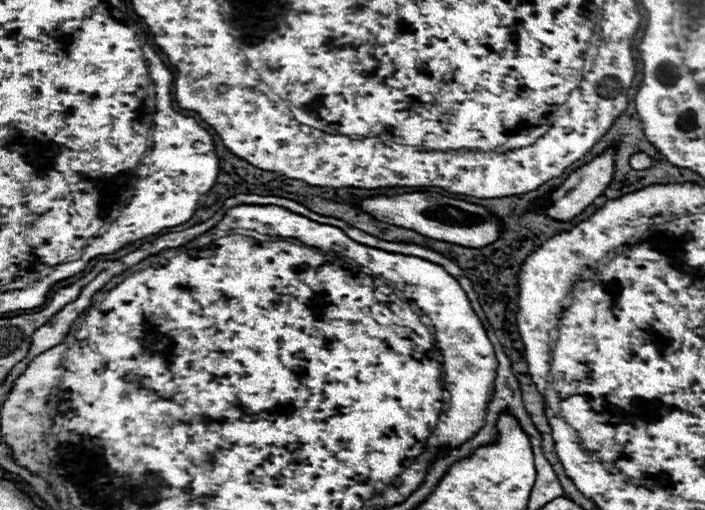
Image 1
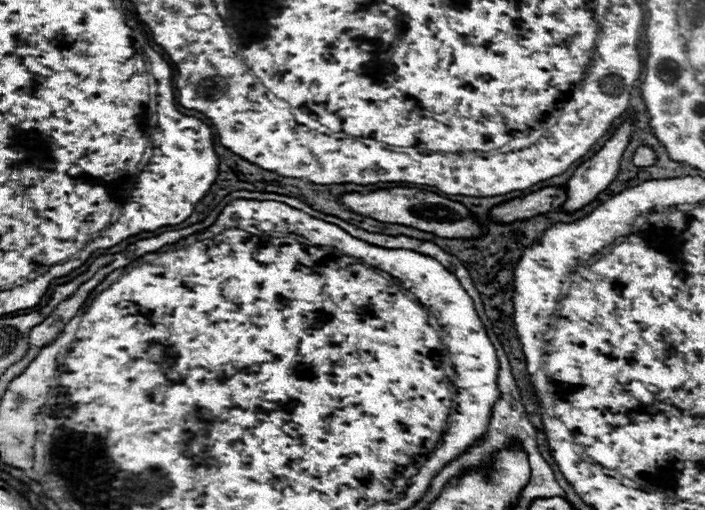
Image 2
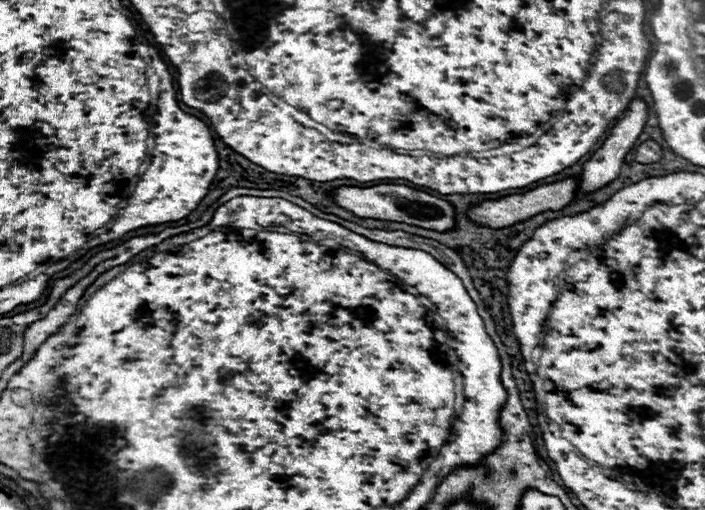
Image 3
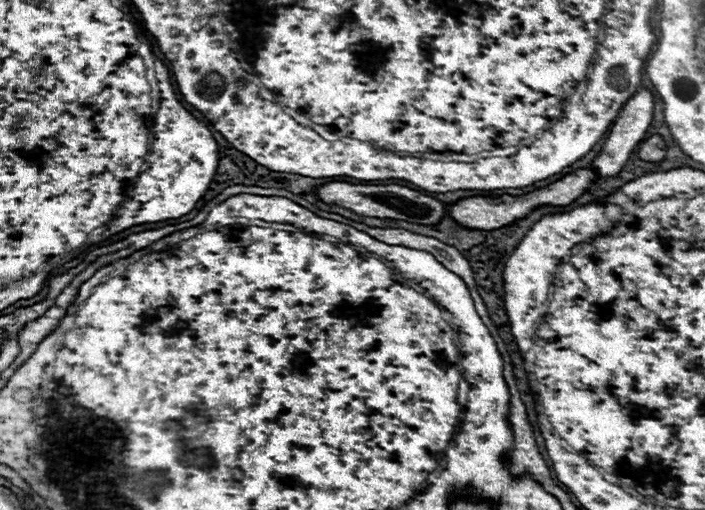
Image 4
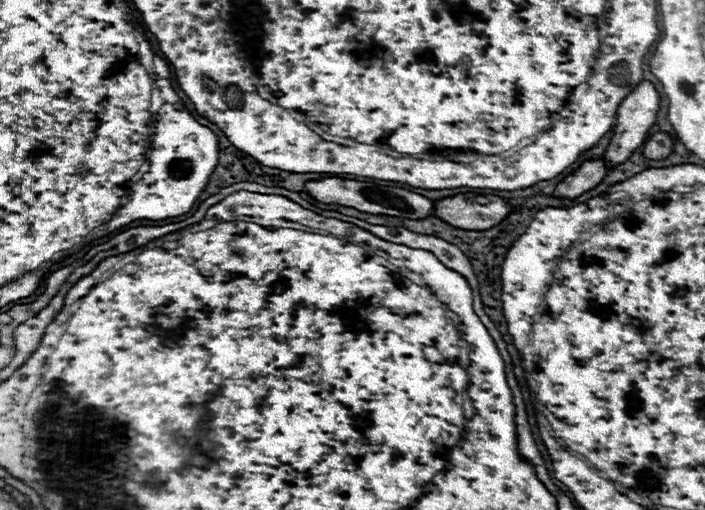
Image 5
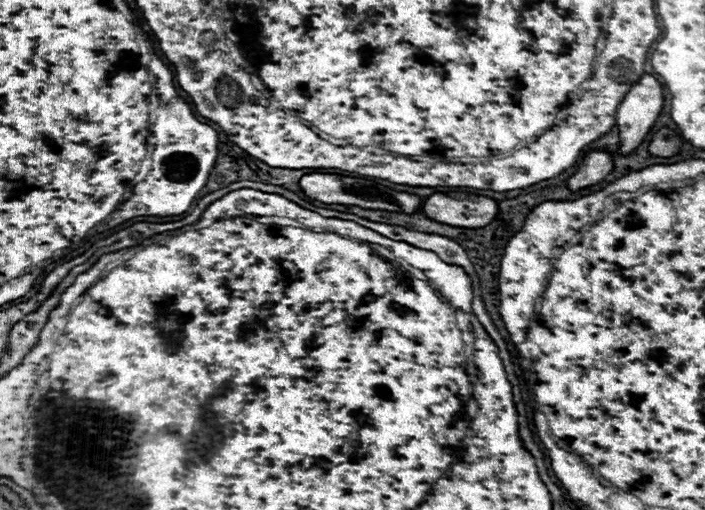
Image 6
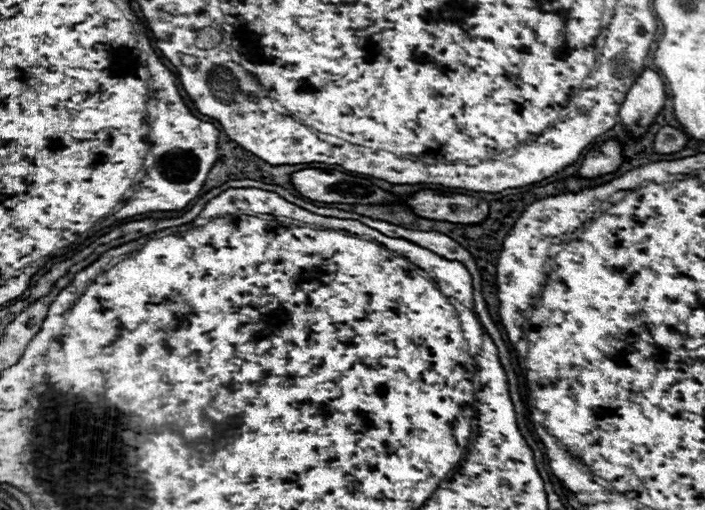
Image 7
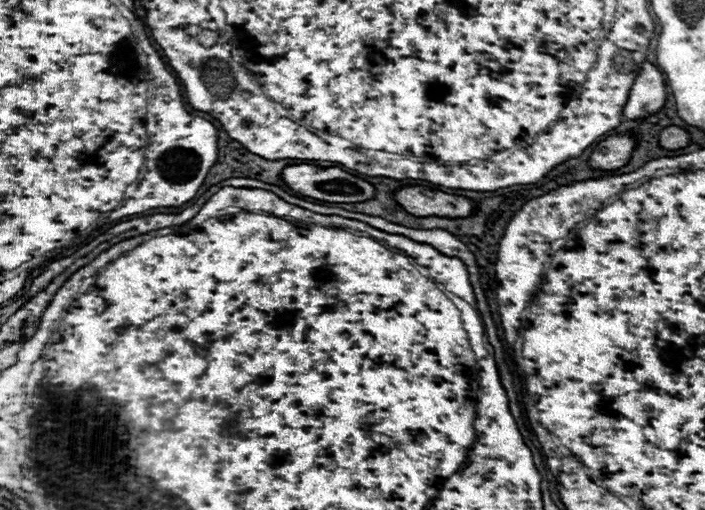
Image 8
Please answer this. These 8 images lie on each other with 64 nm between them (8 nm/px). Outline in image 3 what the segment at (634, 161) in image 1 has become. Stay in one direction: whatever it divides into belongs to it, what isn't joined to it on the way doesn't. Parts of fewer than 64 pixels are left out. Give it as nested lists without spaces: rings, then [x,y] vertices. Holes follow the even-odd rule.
[[[646,140],[636,148],[636,162],[640,164],[652,164],[662,158],[662,146],[654,140]]]

